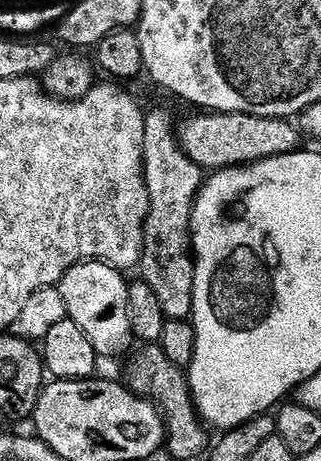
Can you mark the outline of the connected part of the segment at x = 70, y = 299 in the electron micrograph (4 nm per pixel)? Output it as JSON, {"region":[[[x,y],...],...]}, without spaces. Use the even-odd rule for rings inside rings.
{"region":[[[85,260],[82,264],[75,264],[58,285],[69,317],[82,326],[101,359],[118,358],[136,342],[132,333],[132,308],[129,302],[131,285],[123,276],[119,268],[112,268],[98,260]]]}

